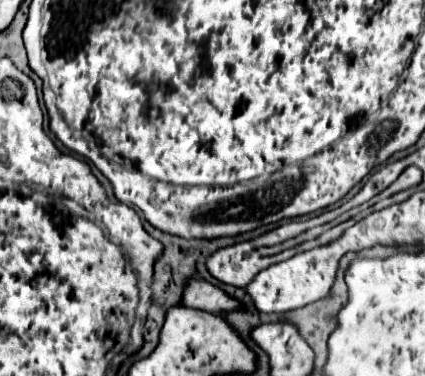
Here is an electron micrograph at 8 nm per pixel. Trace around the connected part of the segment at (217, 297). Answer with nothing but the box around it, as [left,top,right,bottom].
[182,276,240,314]

